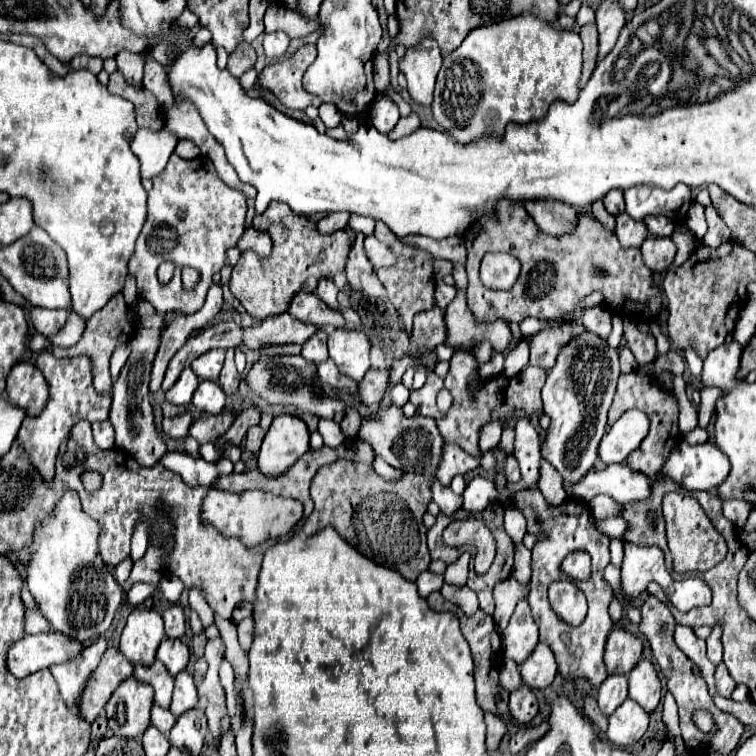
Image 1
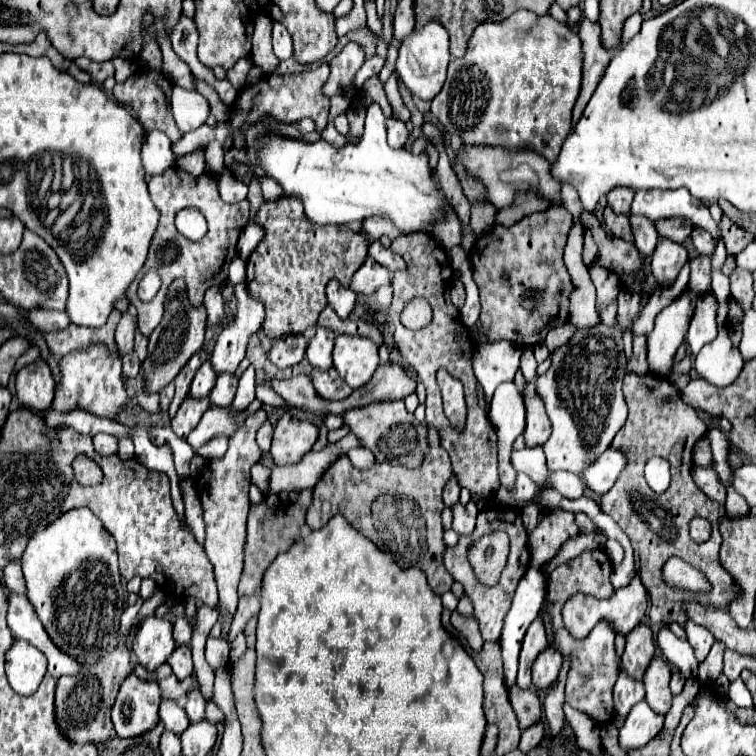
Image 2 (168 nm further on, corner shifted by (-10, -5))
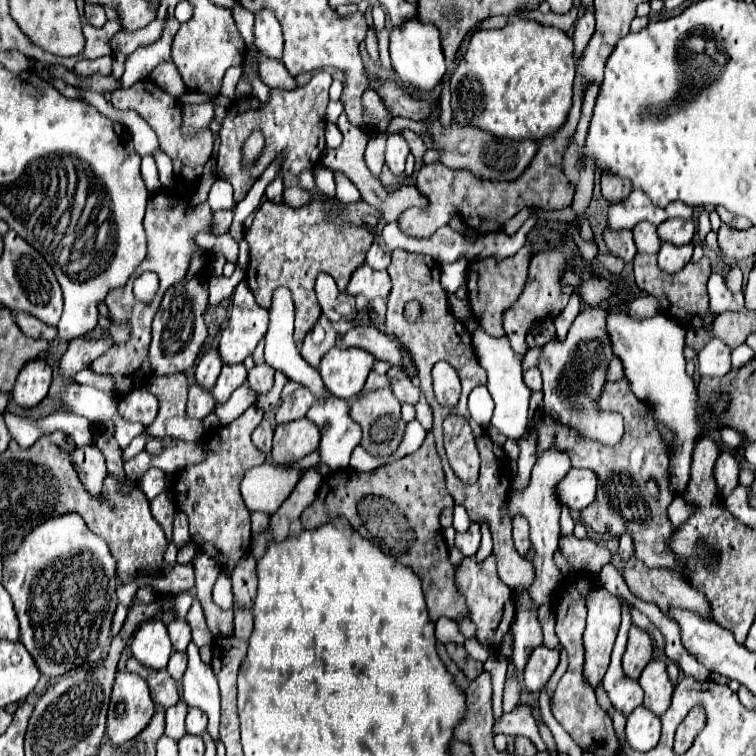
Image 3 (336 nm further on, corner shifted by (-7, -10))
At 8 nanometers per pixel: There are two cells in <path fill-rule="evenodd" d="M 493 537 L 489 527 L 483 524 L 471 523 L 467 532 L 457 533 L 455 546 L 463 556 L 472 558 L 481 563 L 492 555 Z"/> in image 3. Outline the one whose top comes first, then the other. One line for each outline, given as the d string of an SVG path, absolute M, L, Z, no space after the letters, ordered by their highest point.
M485 522L480 524L479 530L481 530L481 544L479 546L479 550L475 553L474 559L481 563L485 561L488 556L492 555L493 537L491 536L489 527L485 524Z
M471 523L467 532L457 533L455 538L455 546L465 557L475 557L475 553L479 550L481 544L480 524Z

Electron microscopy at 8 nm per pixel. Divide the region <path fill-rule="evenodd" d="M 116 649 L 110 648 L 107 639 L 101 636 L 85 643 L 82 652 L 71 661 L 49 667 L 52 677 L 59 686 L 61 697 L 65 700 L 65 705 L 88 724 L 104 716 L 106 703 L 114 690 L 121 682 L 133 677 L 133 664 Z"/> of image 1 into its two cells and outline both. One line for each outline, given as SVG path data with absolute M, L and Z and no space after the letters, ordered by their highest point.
M102 636L98 637L85 643L82 652L71 661L49 667L52 677L59 686L61 697L65 700L65 705L68 705L73 714L79 715L79 698L92 672L100 665L100 660L107 647L109 647L107 639Z
M107 647L100 660L100 665L92 672L89 682L87 686L84 686L83 694L79 698L79 717L88 724L92 724L98 717L104 716L106 703L108 703L108 699L110 699L114 690L121 682L133 677L133 664L128 662L123 654L116 649Z

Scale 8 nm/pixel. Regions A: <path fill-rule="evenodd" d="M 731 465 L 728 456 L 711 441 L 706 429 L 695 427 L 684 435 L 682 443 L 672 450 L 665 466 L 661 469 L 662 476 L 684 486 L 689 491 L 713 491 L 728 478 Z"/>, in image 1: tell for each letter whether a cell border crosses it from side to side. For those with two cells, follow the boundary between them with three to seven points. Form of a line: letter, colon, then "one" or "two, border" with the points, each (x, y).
A: two, border (683, 441), (691, 445), (707, 440), (710, 441)

